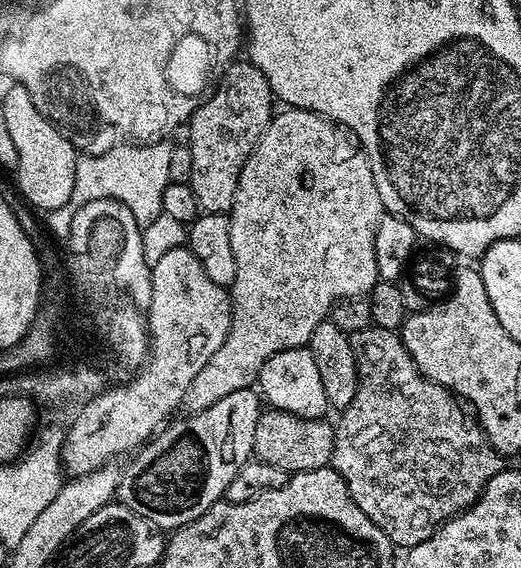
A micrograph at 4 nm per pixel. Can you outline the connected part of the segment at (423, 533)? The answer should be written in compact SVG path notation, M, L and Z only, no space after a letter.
M372 325L354 331L349 335L349 344L357 362L357 388L351 405L344 407L340 412L341 420L336 420L335 423L335 449L333 450L331 466L337 470L339 477L343 477L355 505L359 505L359 509L363 509L363 513L367 513L367 517L370 517L371 521L374 521L375 525L379 526L379 529L392 541L396 548L408 549L422 544L443 523L449 519L454 519L460 511L465 511L476 499L481 498L483 489L491 481L491 477L495 477L503 470L503 457L489 444L489 438L482 431L480 422L474 421L472 418L469 420L465 416L464 409L466 410L466 408L462 406L457 396L448 387L439 385L421 374L413 360L412 350L407 346L406 340L404 343L400 339L401 337L398 332L388 331L382 327Z

